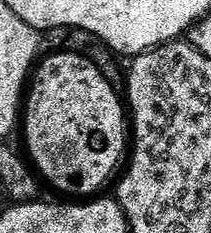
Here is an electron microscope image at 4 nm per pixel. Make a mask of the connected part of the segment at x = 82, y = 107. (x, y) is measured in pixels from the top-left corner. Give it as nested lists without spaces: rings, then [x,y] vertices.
[[[49,55],[43,59],[32,76],[27,102],[23,107],[25,143],[29,146],[30,155],[28,158],[42,176],[45,174],[59,190],[69,194],[66,196],[96,196],[100,192],[97,190],[113,174],[118,174],[121,154],[124,151],[126,154],[127,151],[127,111],[123,106],[122,96],[120,99],[116,89],[105,80],[104,73],[91,60],[84,59],[81,55]]]

